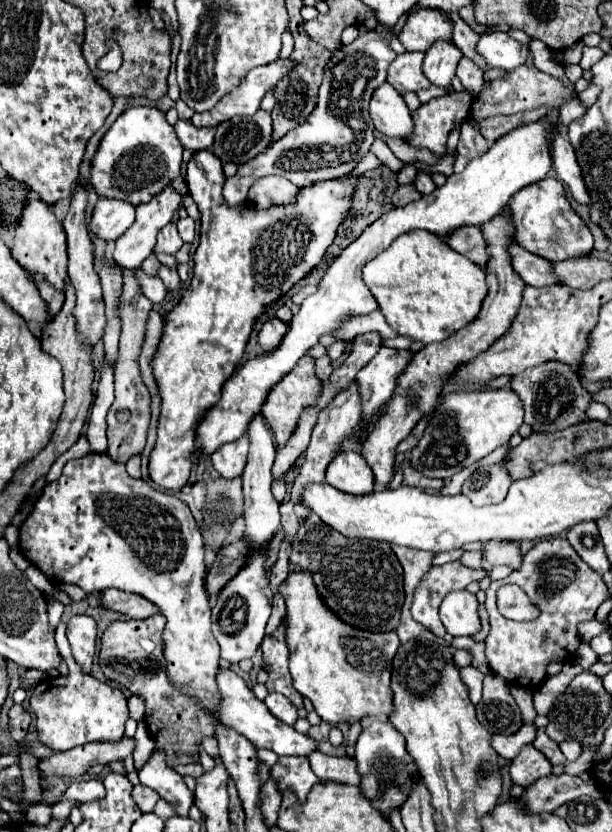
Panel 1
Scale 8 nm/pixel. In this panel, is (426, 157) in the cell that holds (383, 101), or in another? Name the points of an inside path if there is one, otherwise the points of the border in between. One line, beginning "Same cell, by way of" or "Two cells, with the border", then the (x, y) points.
Two cells, with the border (375, 131), (385, 134), (386, 136), (401, 138), (402, 140), (405, 140)

